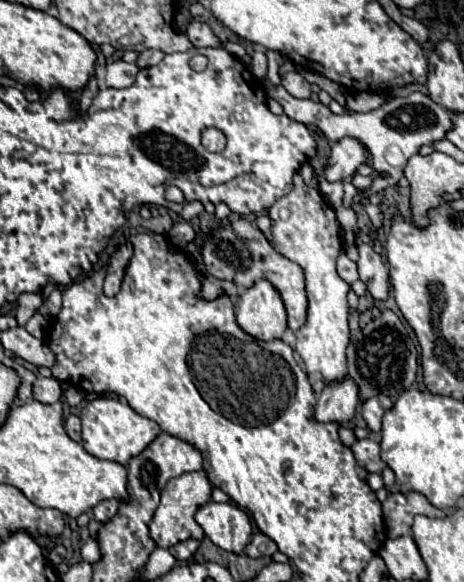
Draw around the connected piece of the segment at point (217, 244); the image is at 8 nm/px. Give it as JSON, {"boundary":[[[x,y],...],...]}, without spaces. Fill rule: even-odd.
{"boundary":[[[239,218],[235,222],[227,222],[223,226],[217,228],[217,232],[213,236],[209,236],[209,240],[203,244],[201,248],[201,256],[203,256],[203,266],[207,270],[207,274],[221,278],[221,280],[231,280],[235,284],[243,284],[245,288],[249,288],[253,282],[265,278],[269,280],[281,294],[283,304],[287,308],[287,318],[289,318],[289,328],[293,332],[297,332],[297,328],[301,328],[305,324],[305,316],[307,316],[307,296],[305,296],[305,272],[301,266],[297,266],[295,262],[287,260],[285,256],[281,256],[263,236],[263,232],[255,226],[251,226],[245,218]]]}

